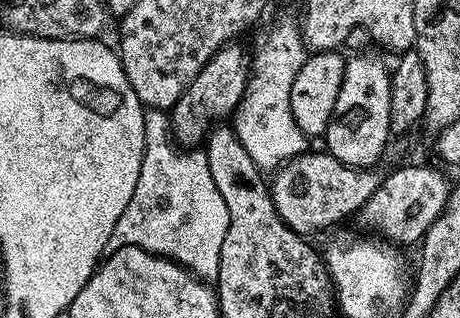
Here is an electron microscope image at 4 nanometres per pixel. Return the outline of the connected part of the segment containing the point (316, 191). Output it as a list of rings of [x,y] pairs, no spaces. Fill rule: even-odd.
[[[306,151],[300,157],[294,157],[293,160],[285,162],[276,170],[277,178],[271,181],[271,192],[277,213],[285,220],[286,225],[290,225],[296,233],[302,235],[317,233],[320,229],[329,229],[332,225],[339,224],[344,217],[349,217],[352,213],[354,216],[365,206],[367,199],[371,199],[371,195],[377,190],[379,184],[379,177],[373,174],[372,168],[355,169],[335,159],[328,151],[320,152]]]

